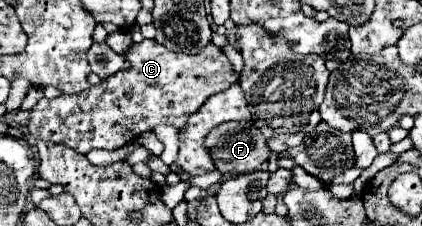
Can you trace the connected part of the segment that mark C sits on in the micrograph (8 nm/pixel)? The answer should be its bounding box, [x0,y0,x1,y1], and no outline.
[27,40,239,154]

